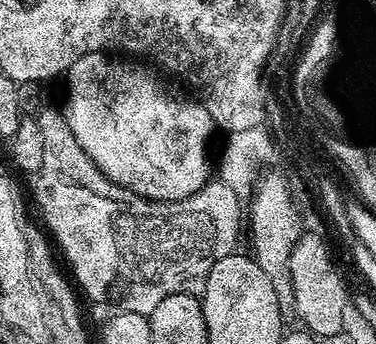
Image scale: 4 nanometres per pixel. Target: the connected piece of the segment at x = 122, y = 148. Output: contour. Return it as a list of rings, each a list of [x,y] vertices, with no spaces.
[[[105,51],[88,53],[80,57],[80,61],[72,61],[64,76],[64,114],[68,125],[76,141],[80,141],[80,147],[114,183],[135,191],[137,195],[143,195],[145,199],[155,199],[161,203],[192,197],[192,193],[196,193],[212,179],[210,138],[214,135],[216,120],[209,106],[201,107],[190,99],[177,99],[176,96],[169,95],[162,88],[161,81],[153,75],[153,70],[145,71],[137,65],[142,66]]]

